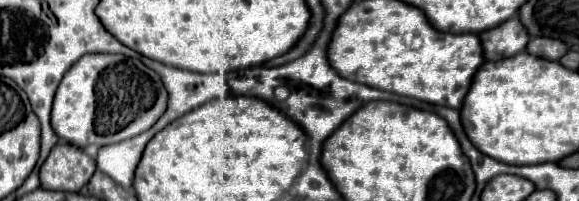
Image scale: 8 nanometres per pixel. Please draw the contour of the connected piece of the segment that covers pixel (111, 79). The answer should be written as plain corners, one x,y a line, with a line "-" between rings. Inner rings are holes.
89,54
73,64
63,76
51,112
55,134
79,148
89,144
107,146
133,138
155,124
165,112
167,92
159,76
135,60
135,68
127,68
123,56

